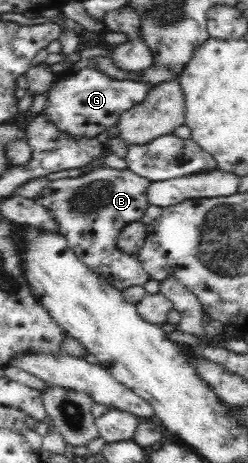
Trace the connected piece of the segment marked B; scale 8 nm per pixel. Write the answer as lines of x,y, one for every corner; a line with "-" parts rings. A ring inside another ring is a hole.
99,167
78,177
51,181
33,200
51,210
71,251
93,273
123,292
133,286
144,286
150,275
144,270
136,254
123,253
117,247
121,230
131,222
140,221
150,206
146,191
150,181
129,169

